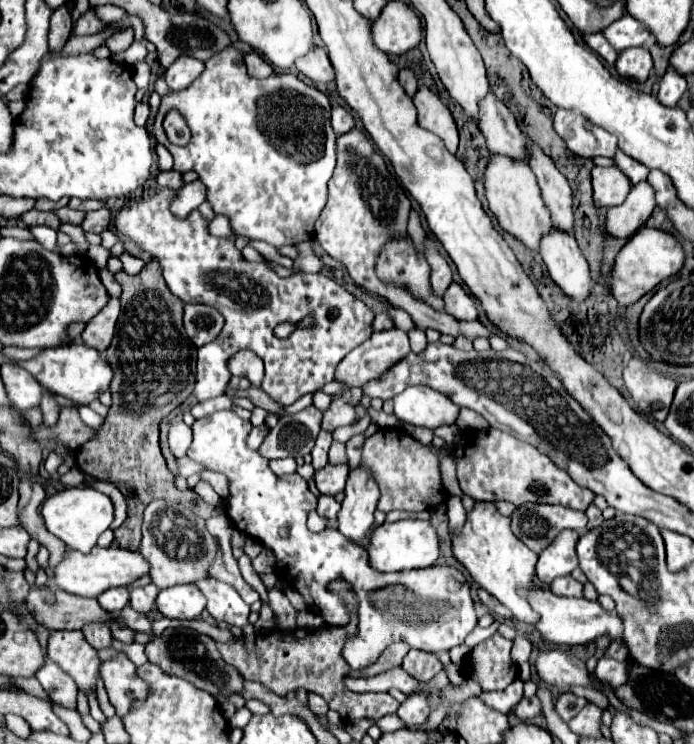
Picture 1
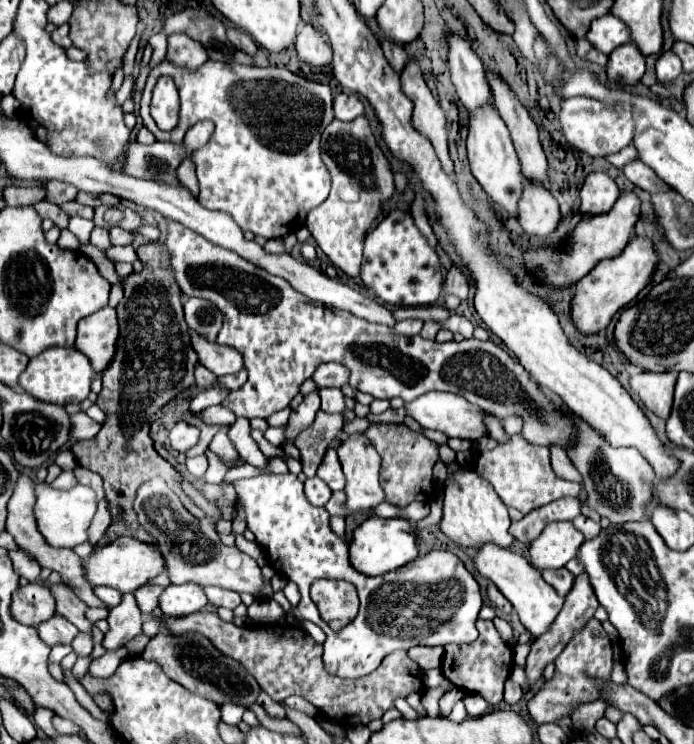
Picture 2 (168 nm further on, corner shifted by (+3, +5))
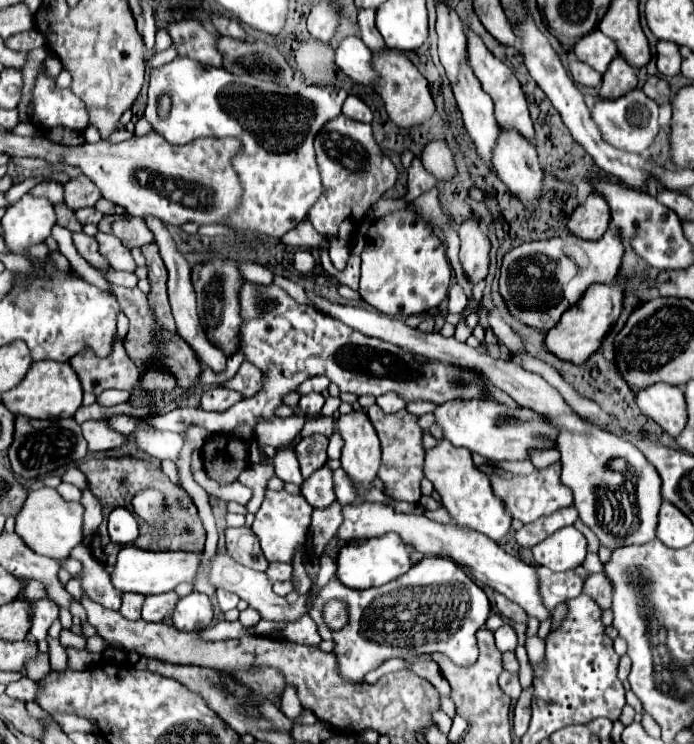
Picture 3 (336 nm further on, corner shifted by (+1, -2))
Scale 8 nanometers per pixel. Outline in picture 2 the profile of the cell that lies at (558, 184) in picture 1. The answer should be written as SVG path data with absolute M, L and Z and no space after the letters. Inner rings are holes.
M488 72L488 84L492 88L492 98L494 98L494 106L500 114L500 118L506 122L508 130L510 130L510 136L512 136L512 144L516 148L516 154L520 156L520 164L522 164L522 172L524 176L532 178L532 180L540 180L540 182L548 182L546 180L546 172L548 172L548 162L546 162L546 156L542 152L542 146L540 146L540 140L538 140L538 128L534 124L534 120L530 118L528 110L522 106L522 102L518 100L518 96L512 92L512 88L508 88L508 84L504 84L504 80L500 80L498 74L494 72Z

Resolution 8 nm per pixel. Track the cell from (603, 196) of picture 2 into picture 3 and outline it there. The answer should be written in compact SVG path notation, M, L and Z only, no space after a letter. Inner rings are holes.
M590 193L588 199L576 207L568 221L568 229L582 239L598 239L610 227L610 207L600 193Z

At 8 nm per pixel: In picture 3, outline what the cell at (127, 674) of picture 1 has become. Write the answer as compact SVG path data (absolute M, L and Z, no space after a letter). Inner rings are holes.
M124 595L124 597L122 597L120 613L122 613L126 619L136 621L136 619L140 617L142 603L144 603L144 595Z

